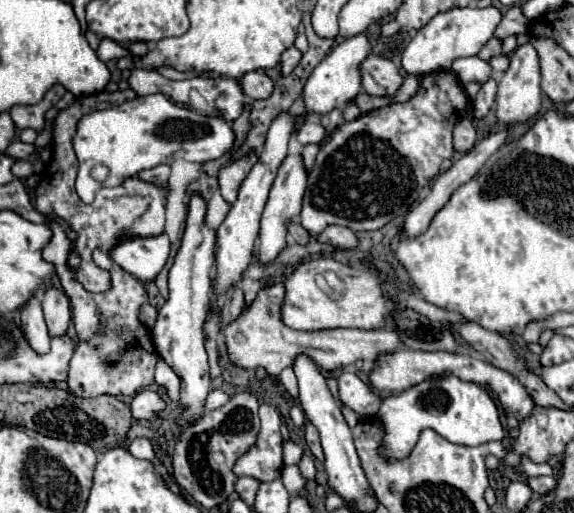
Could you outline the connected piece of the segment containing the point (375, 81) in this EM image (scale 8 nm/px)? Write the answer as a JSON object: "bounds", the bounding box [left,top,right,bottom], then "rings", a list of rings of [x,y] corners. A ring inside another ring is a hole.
{"bounds":[359,54,403,96],"rings":[[[369,54],[361,62],[359,72],[363,90],[373,96],[393,96],[403,82],[397,64],[387,56]]]}

